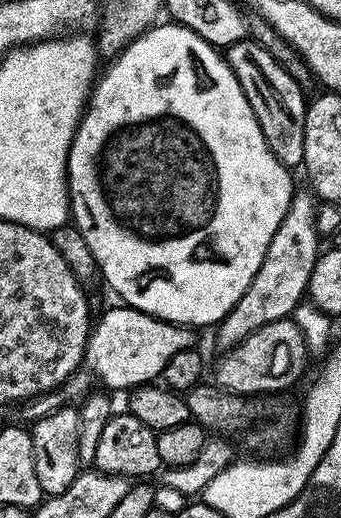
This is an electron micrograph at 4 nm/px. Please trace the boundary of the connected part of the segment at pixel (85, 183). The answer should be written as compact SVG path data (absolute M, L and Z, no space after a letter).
M174 21L160 22L114 56L112 63L115 64L108 69L107 76L94 84L85 114L75 131L75 140L67 153L70 222L74 230L85 237L85 245L89 245L99 266L102 282L107 282L123 298L120 300L126 306L136 307L146 315L156 315L167 323L181 323L192 329L207 327L210 323L211 326L217 325L235 308L237 301L241 301L245 289L249 289L257 269L261 267L269 241L284 220L287 206L291 204L292 172L277 161L277 157L268 149L257 117L226 58L213 44L193 33L193 29L185 29Z

